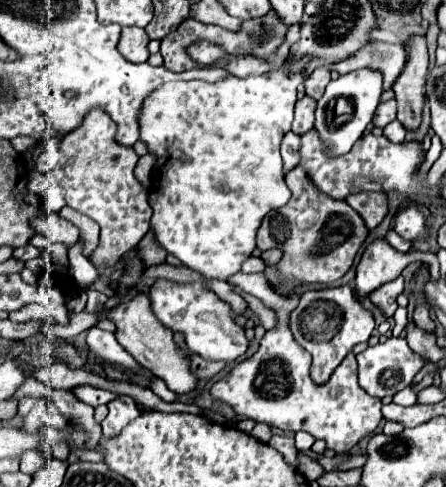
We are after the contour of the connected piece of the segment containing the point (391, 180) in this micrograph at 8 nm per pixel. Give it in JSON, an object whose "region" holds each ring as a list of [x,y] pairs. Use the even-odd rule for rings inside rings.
{"region":[[[312,129],[306,135],[302,135],[300,155],[302,155],[300,165],[308,171],[308,175],[316,183],[316,187],[334,199],[346,199],[348,195],[360,193],[360,191],[388,193],[388,191],[396,189],[396,191],[404,193],[406,197],[418,195],[416,203],[420,203],[428,189],[426,181],[422,185],[418,183],[418,165],[422,165],[422,161],[424,161],[424,151],[422,151],[422,145],[416,141],[396,145],[382,135],[374,137],[372,133],[366,133],[362,139],[358,139],[358,143],[352,147],[350,153],[330,159],[330,157],[326,157],[326,153],[322,153],[322,141],[320,141],[318,133]]]}

